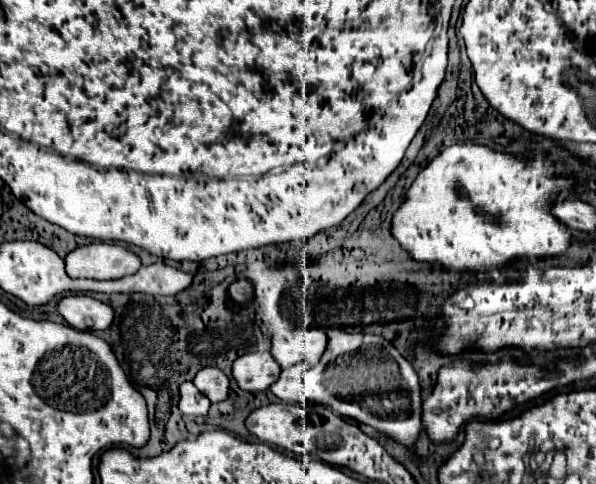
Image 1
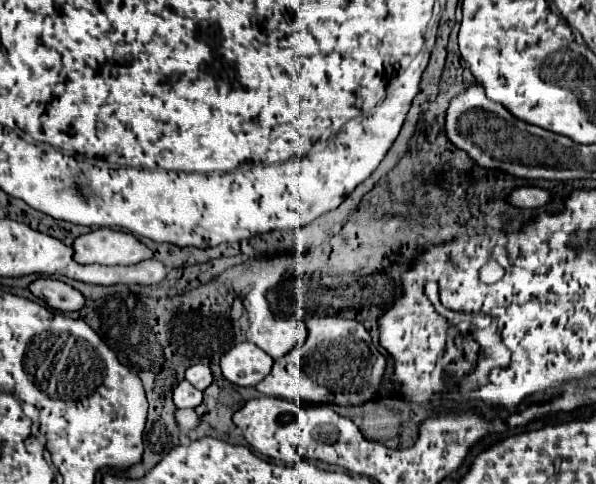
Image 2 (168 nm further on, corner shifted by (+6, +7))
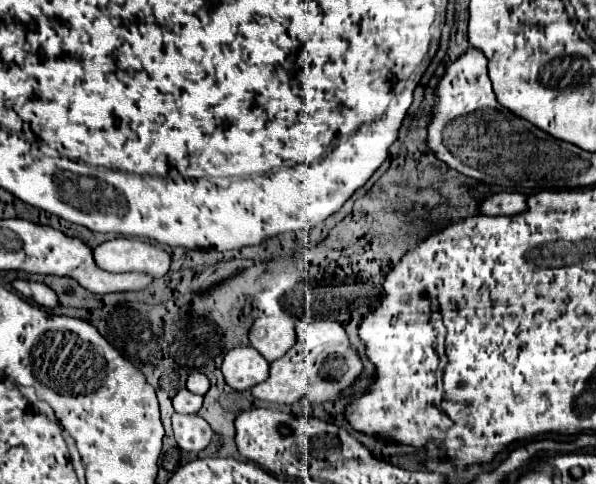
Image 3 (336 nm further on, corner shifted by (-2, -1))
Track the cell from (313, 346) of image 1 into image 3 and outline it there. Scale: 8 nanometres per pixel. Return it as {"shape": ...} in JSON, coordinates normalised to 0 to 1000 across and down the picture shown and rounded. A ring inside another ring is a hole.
{"shape":[[[431,657],[418,686],[421,715],[441,731],[448,748],[461,748],[478,736],[495,702],[498,686],[488,657]]]}

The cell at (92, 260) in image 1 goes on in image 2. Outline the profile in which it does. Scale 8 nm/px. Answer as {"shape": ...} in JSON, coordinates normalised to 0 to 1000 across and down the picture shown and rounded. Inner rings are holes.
{"shape":[[[166,471],[133,488],[122,500],[122,512],[126,537],[133,545],[220,550],[233,545],[237,537],[257,533],[257,521],[223,483],[186,471]]]}

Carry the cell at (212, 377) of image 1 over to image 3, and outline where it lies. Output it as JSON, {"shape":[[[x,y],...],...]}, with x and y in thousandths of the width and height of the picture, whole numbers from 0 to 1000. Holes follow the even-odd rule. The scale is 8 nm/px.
{"shape":[[[320,773],[317,781],[314,781],[314,806],[320,806],[320,810],[327,810],[327,814],[347,814],[347,806],[351,806],[351,798],[354,798],[354,789],[351,789],[351,781],[347,777],[341,777],[341,773]]]}

